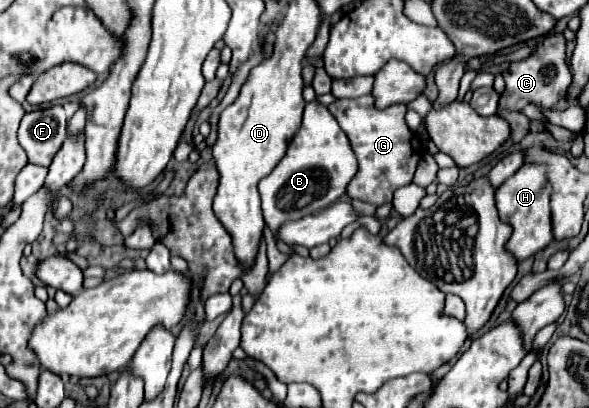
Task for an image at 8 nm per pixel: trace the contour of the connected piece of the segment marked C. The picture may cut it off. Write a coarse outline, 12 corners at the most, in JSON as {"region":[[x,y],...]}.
{"region":[[565,37],[503,71],[499,107],[551,109],[567,95]]}

